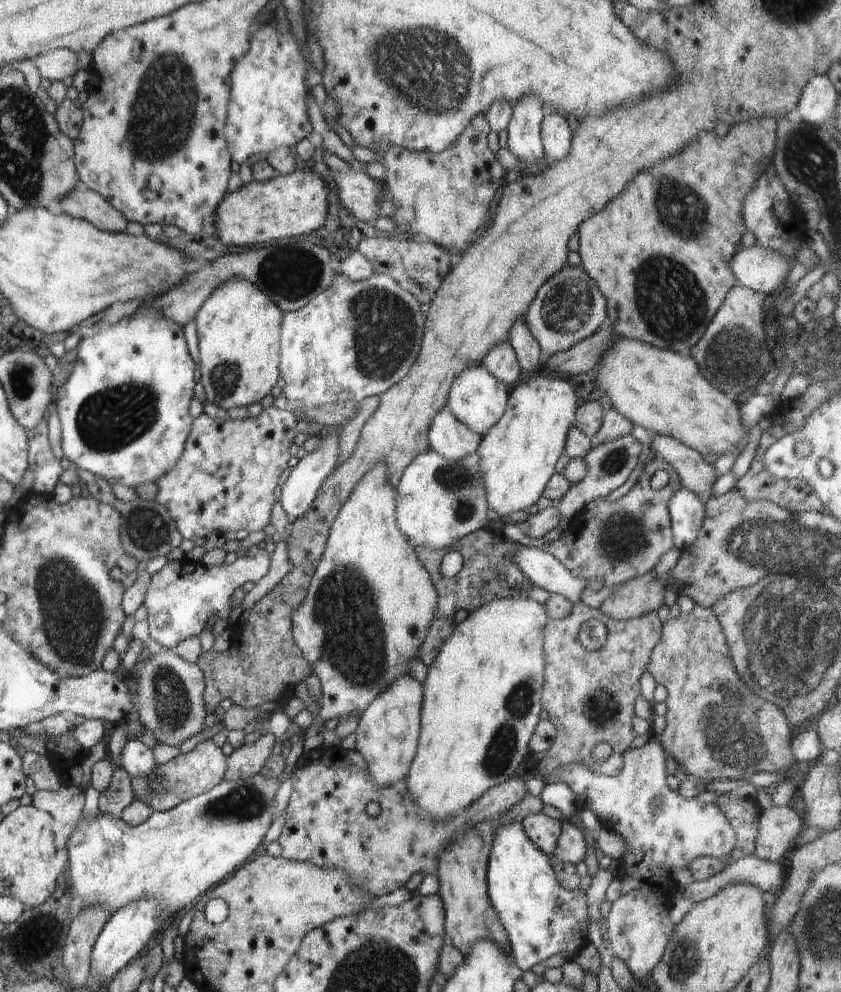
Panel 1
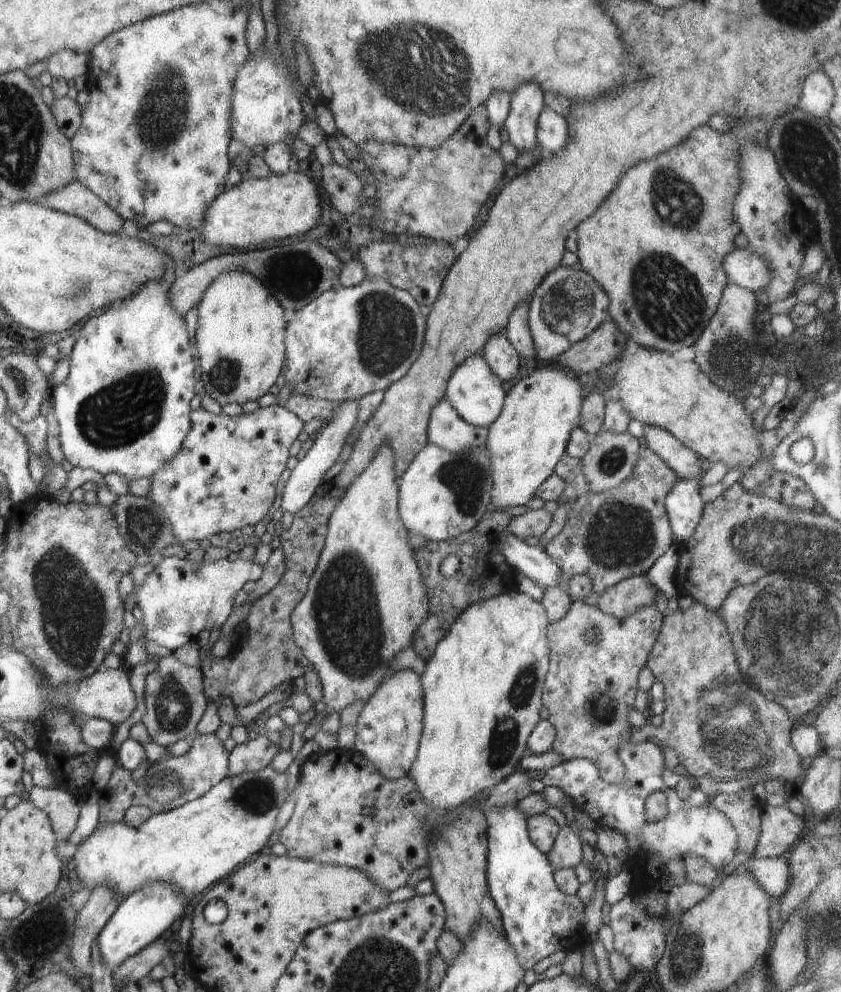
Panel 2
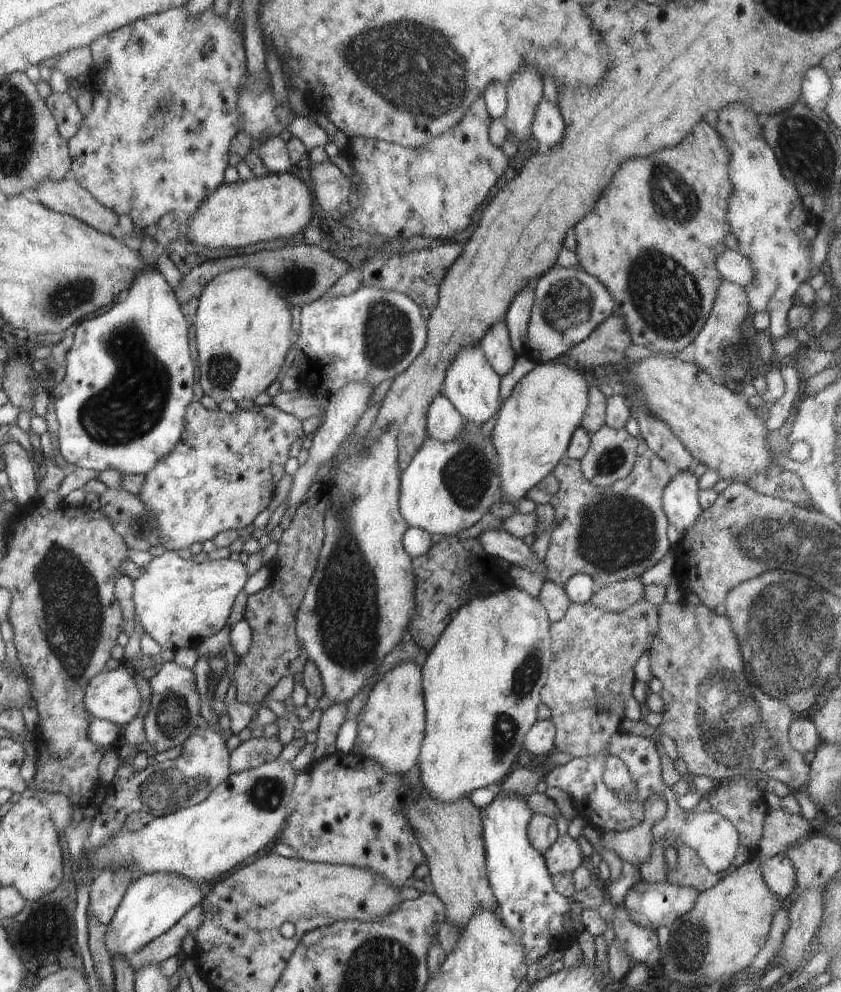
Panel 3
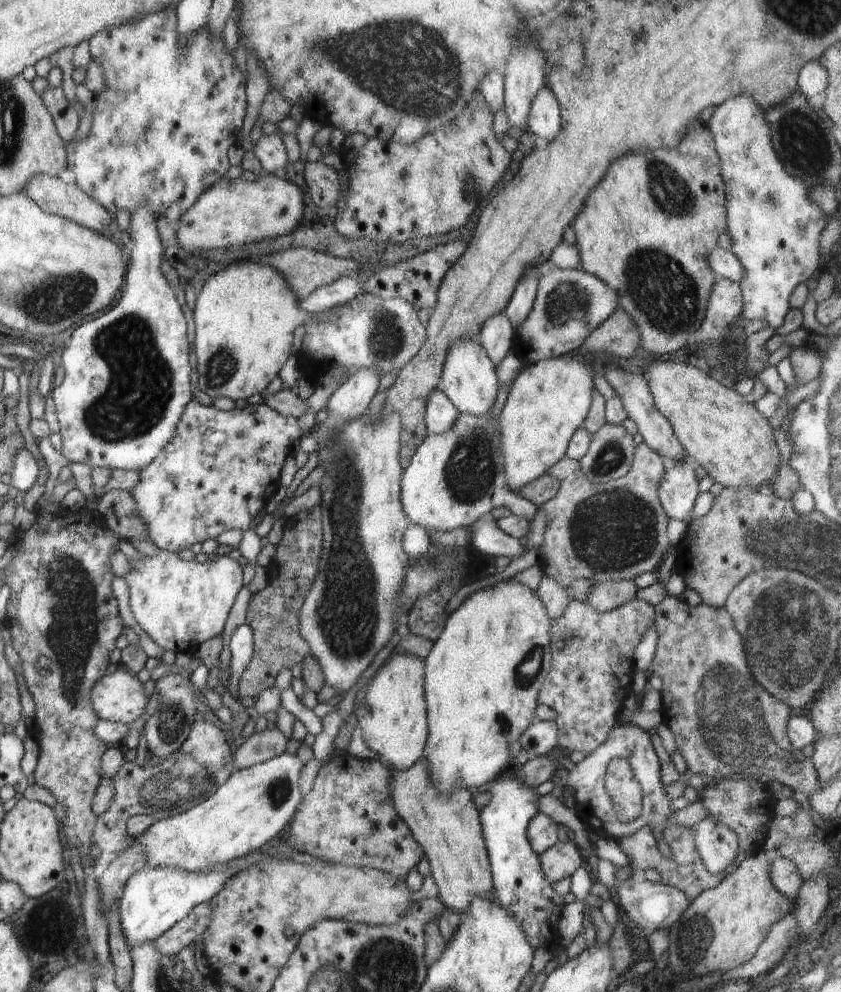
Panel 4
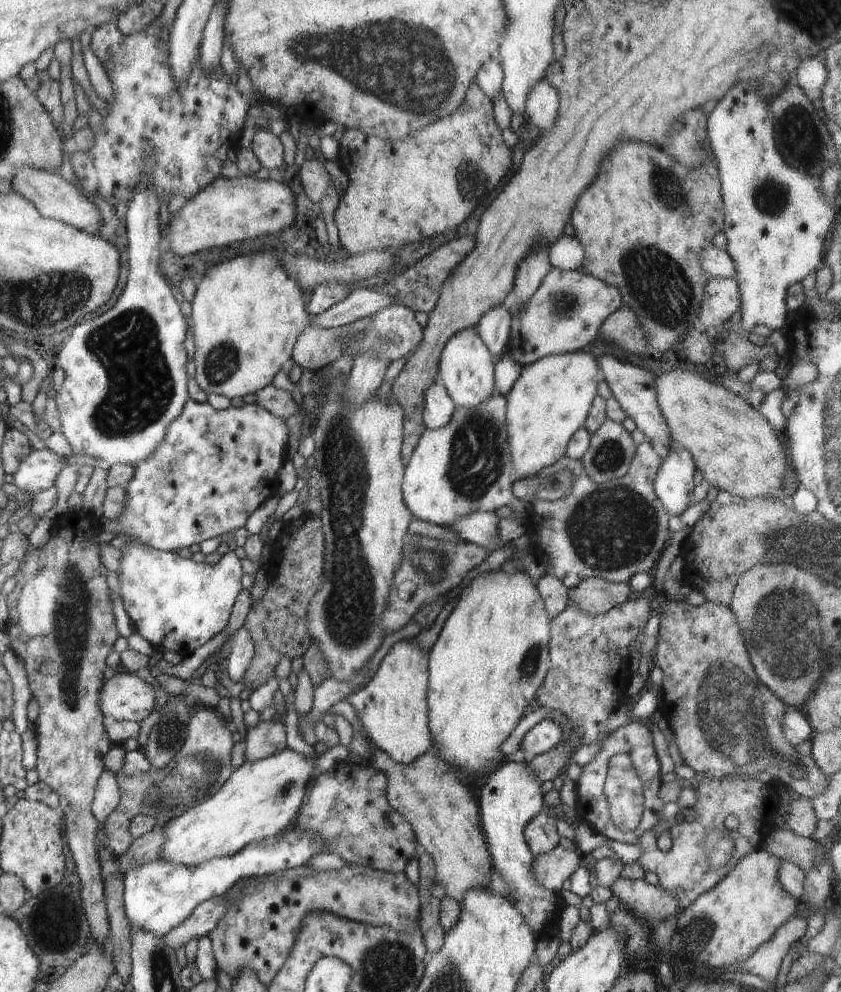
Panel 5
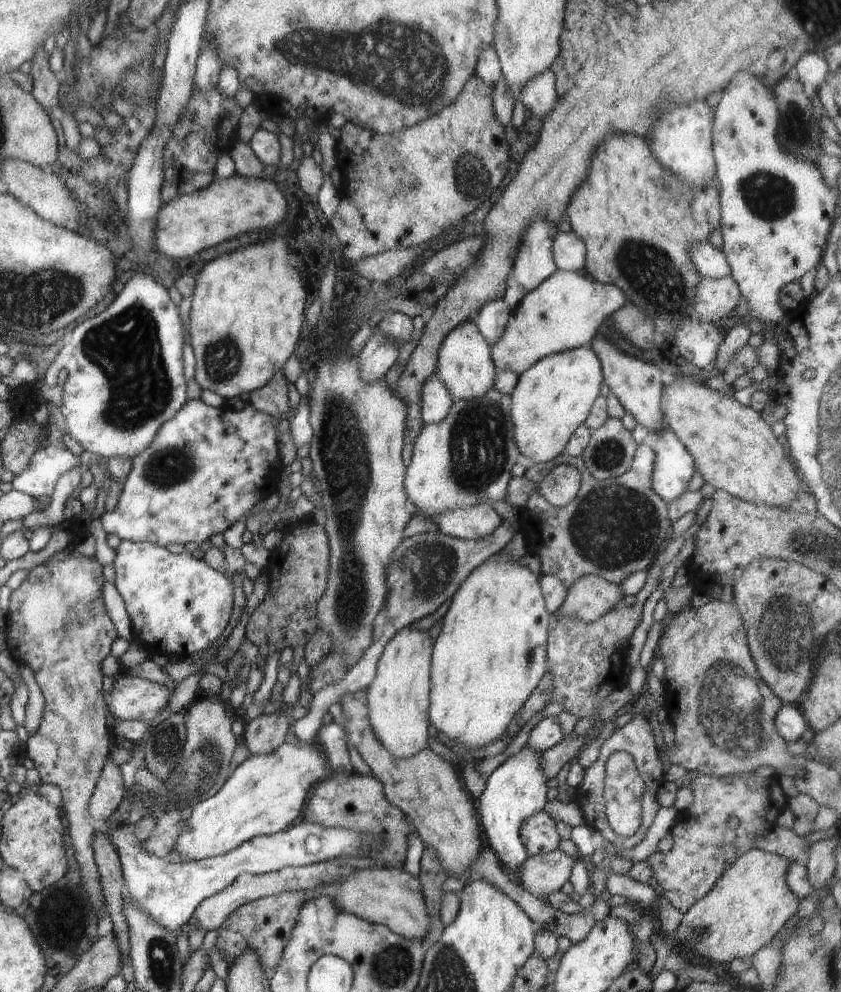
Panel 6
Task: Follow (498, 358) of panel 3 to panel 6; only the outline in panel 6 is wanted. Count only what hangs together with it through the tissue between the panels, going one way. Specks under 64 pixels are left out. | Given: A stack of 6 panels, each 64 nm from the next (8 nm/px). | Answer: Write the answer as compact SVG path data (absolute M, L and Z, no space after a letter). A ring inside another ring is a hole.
M500 296L492 302L484 304L478 310L478 320L475 324L480 330L480 334L484 336L486 342L492 347L496 344L496 340L502 336L508 320L510 320L512 308L506 304L504 297Z

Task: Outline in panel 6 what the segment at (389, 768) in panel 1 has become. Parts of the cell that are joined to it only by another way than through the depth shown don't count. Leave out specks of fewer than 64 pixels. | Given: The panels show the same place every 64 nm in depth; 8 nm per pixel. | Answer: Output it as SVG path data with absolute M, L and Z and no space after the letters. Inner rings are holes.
M402 628L385 646L374 680L366 688L368 720L382 746L398 758L414 756L428 745L431 656L434 641L428 630Z

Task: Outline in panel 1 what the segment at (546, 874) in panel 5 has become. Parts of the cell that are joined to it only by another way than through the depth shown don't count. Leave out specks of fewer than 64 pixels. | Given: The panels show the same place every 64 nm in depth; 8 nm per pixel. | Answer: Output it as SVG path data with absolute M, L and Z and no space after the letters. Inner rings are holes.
M561 821L561 833L552 857L555 862L578 864L584 861L587 848L584 833L580 832L575 822Z

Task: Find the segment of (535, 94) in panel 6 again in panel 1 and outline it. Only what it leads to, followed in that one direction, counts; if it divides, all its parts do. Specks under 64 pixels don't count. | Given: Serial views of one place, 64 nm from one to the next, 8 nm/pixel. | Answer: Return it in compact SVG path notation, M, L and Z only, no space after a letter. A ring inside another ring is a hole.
M546 111L540 128L545 156L555 163L564 160L570 152L572 133L567 120L555 111Z

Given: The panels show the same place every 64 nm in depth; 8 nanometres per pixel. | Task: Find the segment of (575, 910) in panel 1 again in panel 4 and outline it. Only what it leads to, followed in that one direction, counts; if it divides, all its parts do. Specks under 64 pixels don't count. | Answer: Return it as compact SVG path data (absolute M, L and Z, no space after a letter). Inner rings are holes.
M511 766L502 772L490 786L490 801L480 813L484 844L487 847L490 870L492 872L495 898L510 916L522 926L526 932L528 944L532 948L540 948L542 944L559 945L559 920L566 902L558 895L542 874L540 857L530 846L526 836L528 825L539 812L536 789L522 784L516 776L519 766Z

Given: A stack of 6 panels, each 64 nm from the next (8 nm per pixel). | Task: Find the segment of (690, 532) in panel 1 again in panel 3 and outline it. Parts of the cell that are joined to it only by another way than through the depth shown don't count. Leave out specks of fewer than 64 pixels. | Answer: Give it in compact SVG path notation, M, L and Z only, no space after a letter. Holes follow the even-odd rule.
M693 470L672 474L668 486L662 492L662 508L675 537L690 530L702 510L698 503L698 479Z

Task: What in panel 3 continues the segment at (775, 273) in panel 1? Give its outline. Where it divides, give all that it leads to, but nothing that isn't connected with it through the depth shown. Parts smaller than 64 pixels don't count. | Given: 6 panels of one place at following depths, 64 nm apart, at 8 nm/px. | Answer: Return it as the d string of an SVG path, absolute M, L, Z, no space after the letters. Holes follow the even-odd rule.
M725 249L720 252L714 266L723 279L742 287L748 286L754 280L754 268L750 260L746 260L746 256L742 256L738 251Z

